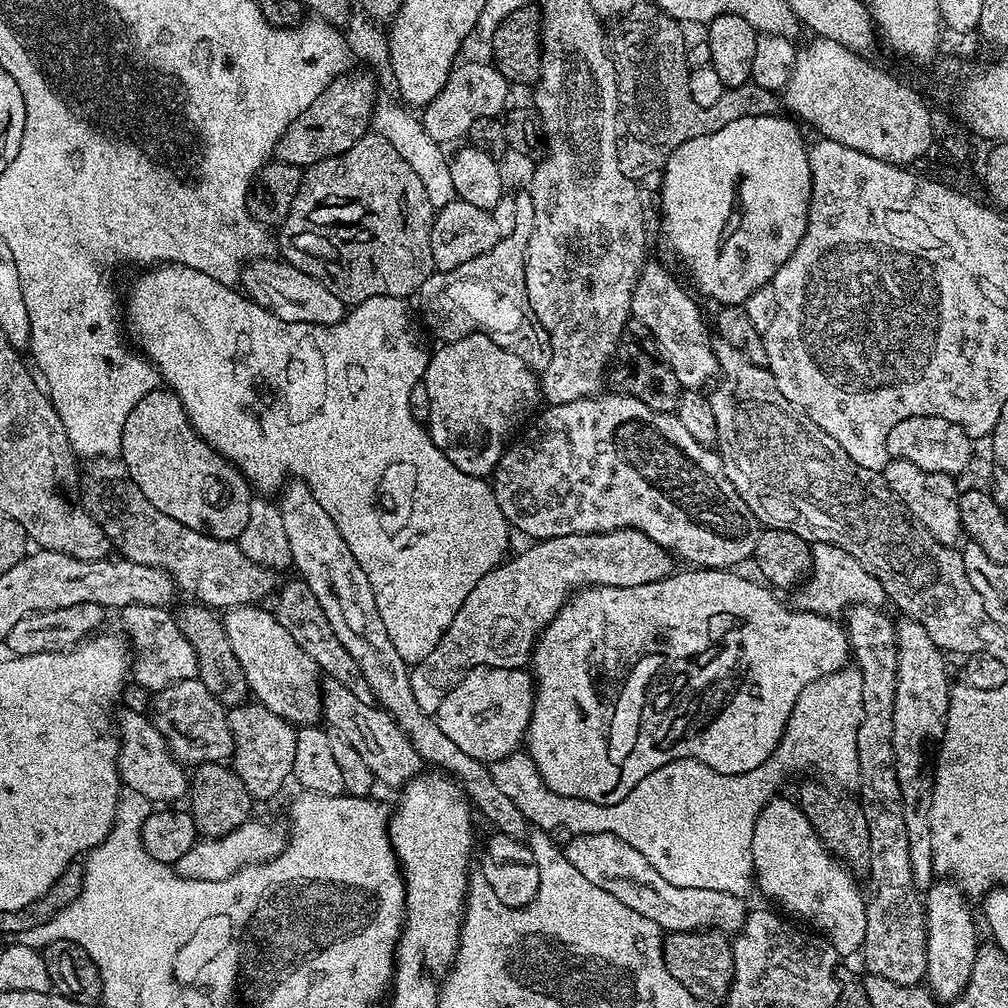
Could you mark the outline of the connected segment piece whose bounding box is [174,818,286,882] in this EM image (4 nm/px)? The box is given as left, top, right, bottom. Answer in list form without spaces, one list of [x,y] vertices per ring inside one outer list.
[[[248,819],[238,830],[230,830],[230,834],[220,836],[217,840],[197,839],[196,845],[174,865],[182,878],[201,880],[202,882],[222,882],[222,878],[230,878],[235,872],[251,868],[254,864],[265,864],[277,856],[286,843],[286,828],[280,824],[271,824],[268,820]]]

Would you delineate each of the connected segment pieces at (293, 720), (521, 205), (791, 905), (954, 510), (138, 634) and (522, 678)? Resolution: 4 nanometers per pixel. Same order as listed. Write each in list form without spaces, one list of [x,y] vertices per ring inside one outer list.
[[[264,606],[230,608],[223,613],[222,621],[230,650],[238,658],[242,674],[248,683],[249,693],[257,703],[274,710],[278,718],[293,726],[312,726],[321,719],[320,690],[322,673],[316,667],[314,658],[290,638],[286,626],[278,622],[271,611]]]
[[[526,190],[515,193],[516,213],[514,230],[501,236],[500,241],[486,254],[470,262],[462,262],[449,272],[433,271],[422,282],[418,299],[420,299],[420,316],[424,319],[423,327],[437,336],[437,341],[447,342],[461,340],[475,332],[486,334],[498,346],[510,354],[518,354],[522,362],[537,374],[542,374],[550,366],[552,347],[546,330],[536,320],[526,294],[526,250],[534,226],[534,202]]]
[[[773,798],[760,811],[754,826],[752,871],[755,887],[761,888],[774,903],[781,904],[785,913],[793,912],[805,920],[805,925],[813,924],[808,926],[831,942],[837,957],[852,956],[855,952],[857,955],[866,938],[868,905],[865,893],[860,893],[857,877],[820,841],[799,803],[780,799]]]
[[[893,458],[889,459],[888,463],[884,465],[882,475],[886,483],[890,486],[892,493],[908,507],[908,513],[910,513],[937,542],[952,546],[957,543],[955,541],[956,539],[961,539],[962,529],[960,526],[960,511],[958,510],[961,489],[959,487],[956,488],[955,483],[957,481],[953,479],[953,477],[948,476],[945,472],[922,470],[922,466],[914,466],[914,462],[895,460]]]
[[[131,604],[119,609],[118,616],[124,623],[122,629],[130,645],[130,676],[135,683],[155,694],[183,680],[199,677],[200,667],[194,646],[182,634],[175,615],[168,608]]]
[[[473,668],[461,676],[446,698],[442,698],[434,719],[442,734],[454,738],[470,758],[485,762],[504,760],[508,755],[511,757],[525,739],[535,697],[531,671],[524,668]]]

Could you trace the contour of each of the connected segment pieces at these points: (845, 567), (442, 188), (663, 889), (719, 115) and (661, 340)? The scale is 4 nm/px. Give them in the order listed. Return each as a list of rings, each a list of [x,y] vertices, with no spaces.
[[[827,542],[812,544],[811,573],[791,593],[791,596],[793,600],[791,603],[799,611],[813,612],[819,616],[831,616],[833,618],[839,617],[841,613],[855,604],[880,606],[886,600],[878,578],[870,575],[845,548],[839,548],[836,544]]]
[[[381,99],[377,103],[372,110],[371,127],[374,129],[375,135],[386,138],[386,142],[390,142],[390,146],[394,146],[394,150],[398,150],[398,154],[402,154],[402,158],[406,162],[410,162],[410,170],[414,170],[414,174],[418,174],[418,178],[426,190],[426,198],[430,198],[433,209],[439,210],[456,196],[454,182],[450,180],[449,161],[446,156],[444,160],[443,154],[440,153],[443,152],[441,145],[435,144],[430,138],[430,134],[426,134],[423,119],[409,111],[403,103],[393,100]]]
[[[585,832],[571,837],[568,845],[563,845],[564,857],[571,862],[574,870],[582,874],[594,886],[602,886],[606,894],[614,894],[624,906],[630,906],[632,910],[638,910],[644,918],[650,918],[652,922],[659,925],[662,930],[669,932],[697,932],[699,930],[715,930],[725,934],[735,934],[744,925],[746,907],[741,897],[723,892],[722,890],[706,890],[694,886],[674,886],[650,866],[650,862],[641,852],[636,852],[622,838],[618,838],[609,832]]]
[[[656,14],[653,20],[636,20],[633,24],[625,26],[624,30],[617,34],[616,37],[611,37],[610,40],[610,55],[612,65],[616,70],[616,82],[618,86],[618,94],[620,95],[620,111],[622,113],[622,135],[618,140],[618,166],[622,166],[622,174],[626,174],[626,178],[637,182],[643,182],[647,176],[652,176],[663,169],[664,164],[670,158],[670,154],[674,150],[678,150],[678,146],[682,146],[682,142],[690,142],[690,138],[702,138],[702,134],[714,134],[714,130],[722,130],[722,126],[727,126],[730,122],[738,122],[738,118],[754,118],[755,116],[775,116],[781,111],[782,100],[779,95],[770,90],[762,90],[762,86],[754,83],[746,83],[735,90],[725,90],[722,98],[718,98],[718,102],[714,102],[714,106],[698,106],[698,102],[694,102],[694,98],[690,98],[690,82],[688,81],[688,73],[690,67],[687,62],[686,41],[684,42],[685,29],[682,27],[681,21],[673,20],[667,14]]]
[[[645,263],[640,275],[636,277],[632,286],[631,319],[637,320],[652,335],[653,342],[664,355],[663,363],[674,374],[674,378],[678,378],[681,389],[703,389],[703,384],[707,385],[717,375],[718,365],[709,325],[708,328],[704,325],[695,302],[662,265]]]

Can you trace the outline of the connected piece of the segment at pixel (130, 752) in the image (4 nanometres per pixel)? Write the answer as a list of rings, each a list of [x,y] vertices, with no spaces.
[[[121,707],[114,723],[120,738],[118,770],[123,787],[127,791],[142,794],[156,806],[172,806],[175,800],[183,796],[185,799],[190,792],[189,773],[170,751],[168,743],[152,725],[151,719],[145,713],[135,713],[134,710]]]

